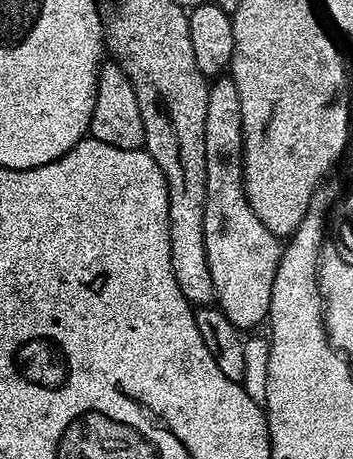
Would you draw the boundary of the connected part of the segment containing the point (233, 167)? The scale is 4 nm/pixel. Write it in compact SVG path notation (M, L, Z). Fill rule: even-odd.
M229 75L209 82L204 111L204 251L212 275L214 301L239 331L254 331L270 315L272 283L282 258L283 242L252 211L242 180L242 120L236 83Z

